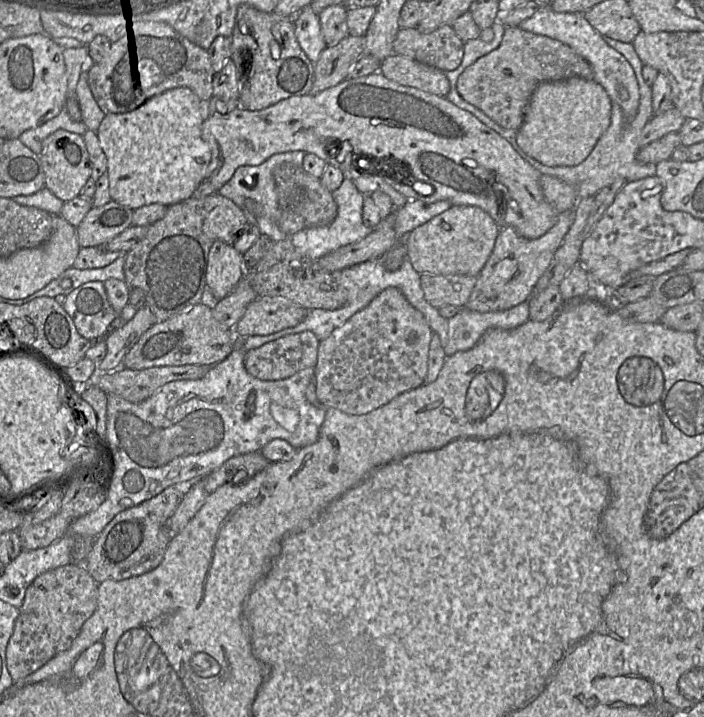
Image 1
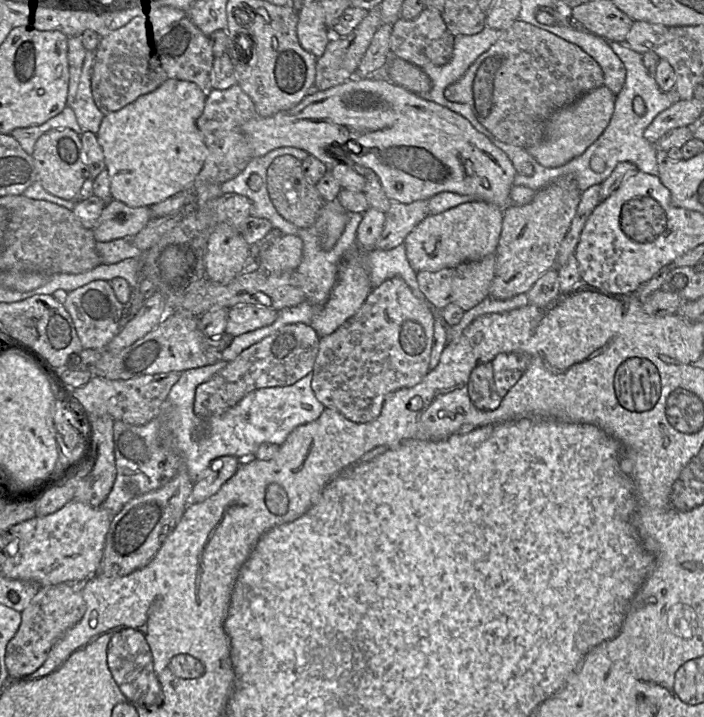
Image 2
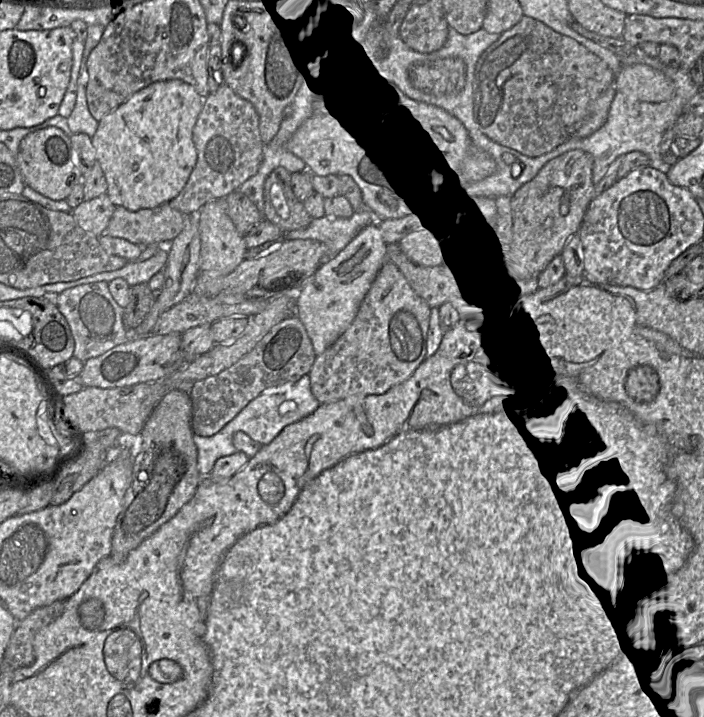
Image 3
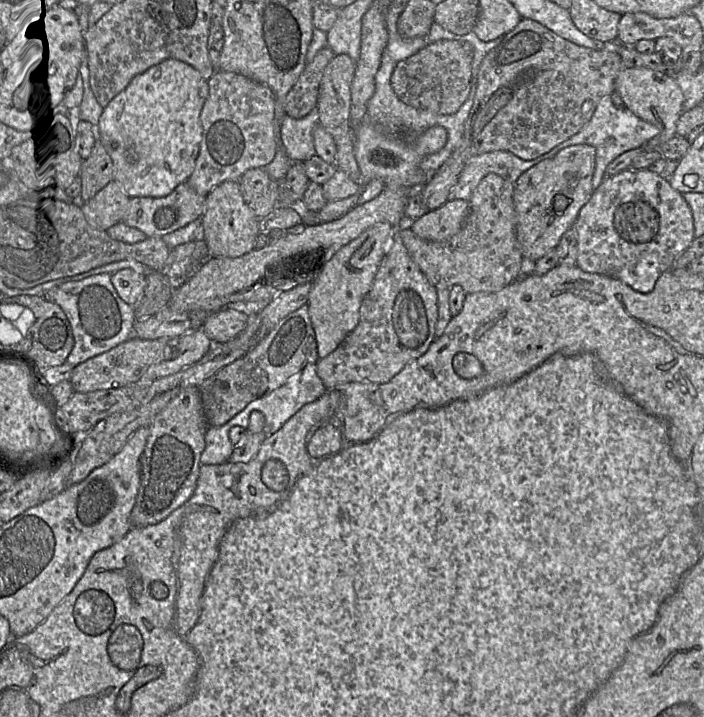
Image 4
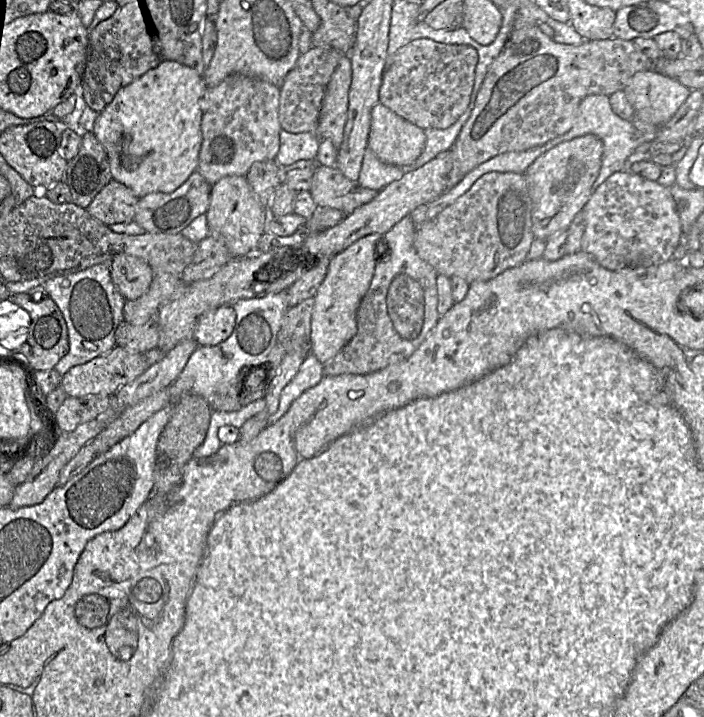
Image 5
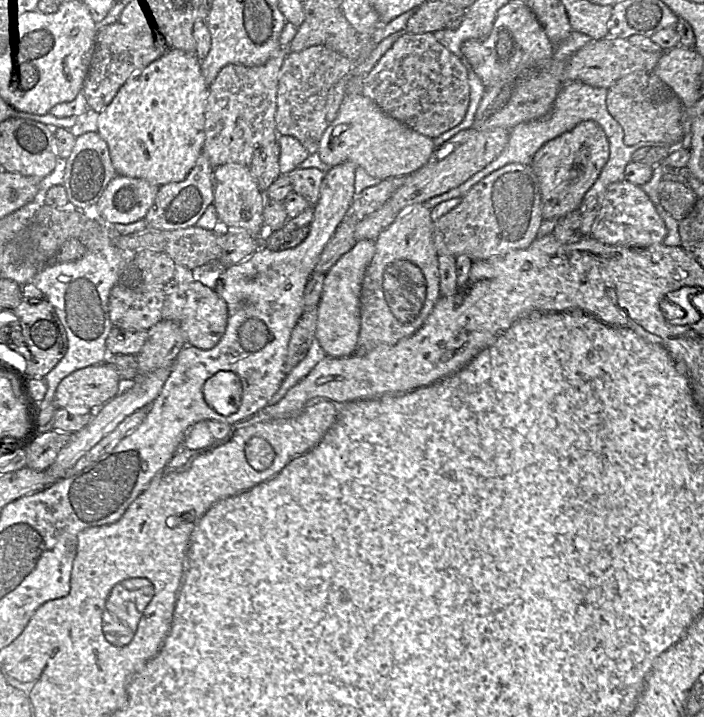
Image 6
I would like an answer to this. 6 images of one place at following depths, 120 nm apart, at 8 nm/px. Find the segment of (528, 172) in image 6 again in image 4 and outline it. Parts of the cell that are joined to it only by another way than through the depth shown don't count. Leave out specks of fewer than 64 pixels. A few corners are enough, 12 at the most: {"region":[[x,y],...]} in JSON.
{"region":[[495,173],[446,241],[402,227],[436,288],[496,292],[521,275],[515,184]]}

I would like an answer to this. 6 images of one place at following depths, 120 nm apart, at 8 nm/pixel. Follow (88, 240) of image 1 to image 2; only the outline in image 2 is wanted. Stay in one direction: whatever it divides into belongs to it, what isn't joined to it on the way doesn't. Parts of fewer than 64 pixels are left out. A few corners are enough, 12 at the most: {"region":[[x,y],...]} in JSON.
{"region":[[109,202],[92,229],[96,242],[133,238],[151,210]]}

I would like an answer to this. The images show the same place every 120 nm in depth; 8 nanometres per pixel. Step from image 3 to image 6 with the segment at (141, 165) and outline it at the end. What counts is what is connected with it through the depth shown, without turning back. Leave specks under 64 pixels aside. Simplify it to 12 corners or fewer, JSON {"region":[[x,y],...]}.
{"region":[[163,51],[98,116],[116,174],[184,180],[209,85]]}

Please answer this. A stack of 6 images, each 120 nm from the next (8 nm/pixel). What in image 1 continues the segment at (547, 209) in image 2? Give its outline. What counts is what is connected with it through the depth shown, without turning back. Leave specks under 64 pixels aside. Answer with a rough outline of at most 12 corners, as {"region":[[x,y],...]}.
{"region":[[560,212],[541,237],[499,230],[464,308],[529,300],[575,218]]}

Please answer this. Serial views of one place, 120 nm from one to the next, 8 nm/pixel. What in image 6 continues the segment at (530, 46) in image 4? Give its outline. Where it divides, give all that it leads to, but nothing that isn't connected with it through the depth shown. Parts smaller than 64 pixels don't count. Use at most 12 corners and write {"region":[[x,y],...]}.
{"region":[[591,40],[564,60],[485,88],[471,127],[510,130],[545,116],[561,88],[608,89],[653,72],[662,52]]}

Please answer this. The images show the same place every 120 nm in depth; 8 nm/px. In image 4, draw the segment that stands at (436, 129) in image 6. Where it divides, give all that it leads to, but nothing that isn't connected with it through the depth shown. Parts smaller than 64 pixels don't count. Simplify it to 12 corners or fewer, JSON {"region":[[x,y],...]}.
{"region":[[440,40],[391,76],[406,105],[453,114],[468,98],[473,48]]}

